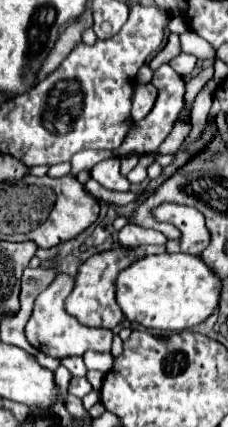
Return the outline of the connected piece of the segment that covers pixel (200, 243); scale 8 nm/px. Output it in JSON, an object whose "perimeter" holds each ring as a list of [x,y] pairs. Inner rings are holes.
{"perimeter":[[[162,202],[152,210],[152,216],[160,222],[174,224],[182,232],[180,240],[166,244],[166,252],[190,252],[198,256],[202,248],[206,248],[206,244],[210,242],[210,234],[206,232],[204,226],[204,216],[196,208]]]}

